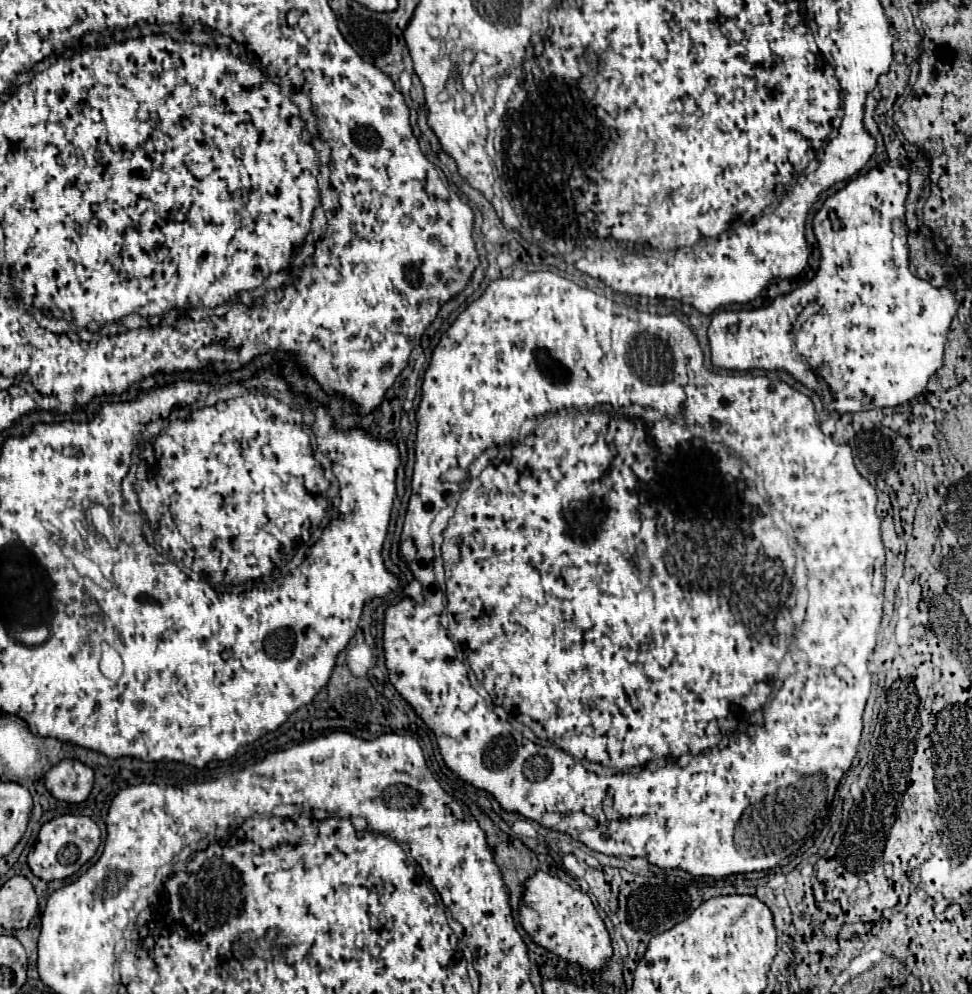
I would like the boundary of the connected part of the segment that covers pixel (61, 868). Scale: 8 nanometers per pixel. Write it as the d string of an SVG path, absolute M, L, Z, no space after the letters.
M61 815L51 821L47 821L39 835L33 851L29 853L27 861L31 871L41 877L43 881L53 881L53 879L65 879L79 871L83 863L87 863L99 849L101 845L101 831L97 823L91 817L85 815Z

